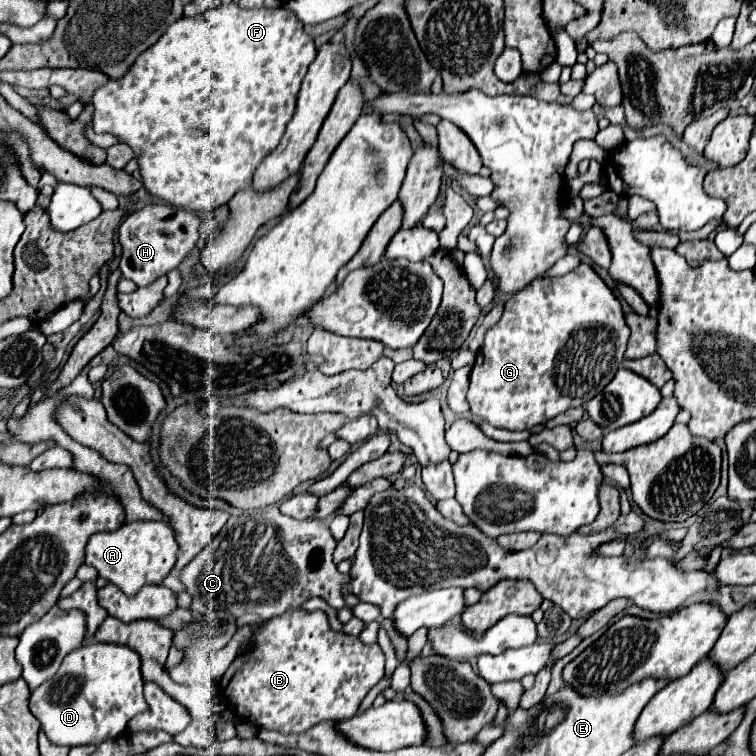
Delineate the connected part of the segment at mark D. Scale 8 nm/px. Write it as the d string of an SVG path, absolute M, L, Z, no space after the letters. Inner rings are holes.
M88 643L80 649L68 653L62 661L56 677L44 681L44 685L36 687L30 693L30 713L40 721L40 729L46 733L48 741L54 745L86 745L86 743L102 743L118 737L126 731L128 721L146 709L146 701L142 695L142 673L140 673L140 655L134 649L126 649L124 645L112 643Z

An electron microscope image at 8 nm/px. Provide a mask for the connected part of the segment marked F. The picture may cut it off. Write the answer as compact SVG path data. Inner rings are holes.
M230 3L230 5L220 5L216 9L204 11L196 17L180 17L162 33L162 37L156 41L156 45L152 45L152 49L148 49L148 53L140 53L140 57L134 61L132 69L128 69L128 73L124 73L124 77L104 83L90 97L88 103L94 107L92 129L94 129L94 133L110 133L110 135L118 137L120 143L132 147L134 159L138 161L138 169L142 175L142 183L150 195L162 199L166 205L174 205L174 207L180 207L186 211L196 211L196 213L208 213L208 211L214 211L214 209L226 205L234 197L234 193L248 187L252 183L252 171L256 171L256 165L260 165L260 161L268 153L272 153L272 149L280 143L280 137L284 135L284 129L296 109L296 97L300 91L300 83L304 79L308 65L314 61L314 57L316 57L314 39L308 33L304 33L300 19L284 7L240 9L238 5Z

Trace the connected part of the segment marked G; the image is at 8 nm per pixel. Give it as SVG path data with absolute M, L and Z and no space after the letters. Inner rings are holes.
M578 265L576 269L572 269L570 273L566 273L562 277L536 279L528 287L524 287L522 291L518 291L512 299L508 299L508 303L504 307L502 319L486 333L486 341L484 341L482 349L478 351L476 363L474 363L472 373L470 373L470 389L468 389L470 411L474 415L482 417L484 421L488 421L490 425L500 427L500 429L510 429L510 431L524 431L524 429L532 429L538 423L546 423L548 419L554 419L556 415L560 415L560 413L564 413L564 411L568 411L572 407L584 405L586 401L590 401L594 395L598 395L612 381L612 377L616 375L618 367L622 365L628 337L630 337L630 329L626 325L626 319L624 319L620 301L614 297L612 289L594 273L594 269L590 265Z

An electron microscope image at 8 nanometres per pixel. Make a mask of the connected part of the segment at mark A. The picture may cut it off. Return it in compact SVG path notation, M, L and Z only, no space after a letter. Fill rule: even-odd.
M164 521L124 523L116 531L94 533L86 545L86 565L94 567L100 577L116 585L122 593L134 595L144 585L158 585L176 563L178 543Z

